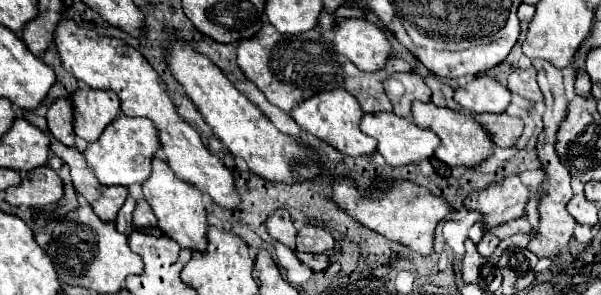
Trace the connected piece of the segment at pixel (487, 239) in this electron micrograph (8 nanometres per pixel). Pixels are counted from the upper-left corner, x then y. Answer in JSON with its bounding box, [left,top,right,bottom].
[478,231,500,257]

